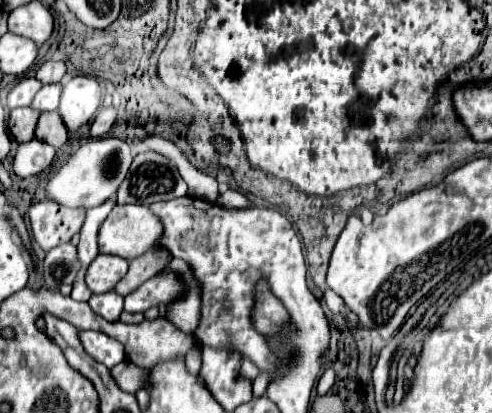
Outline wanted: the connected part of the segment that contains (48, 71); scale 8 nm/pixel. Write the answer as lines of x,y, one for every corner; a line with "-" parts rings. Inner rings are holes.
45,61
35,73
35,77
41,83
57,83
57,81
61,81
63,75
65,75
65,63
63,61

